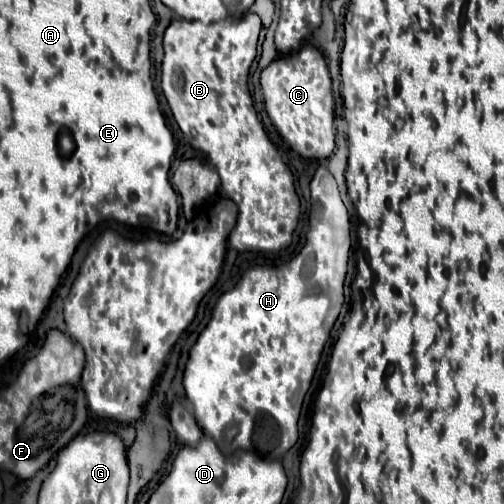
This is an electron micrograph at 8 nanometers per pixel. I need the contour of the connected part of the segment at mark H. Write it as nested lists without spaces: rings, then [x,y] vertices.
[[[319,166],[311,180],[311,206],[307,244],[303,250],[293,256],[289,264],[249,268],[241,282],[219,298],[209,326],[201,332],[189,354],[183,378],[187,398],[193,404],[199,426],[217,442],[223,454],[249,450],[263,460],[281,460],[299,438],[297,422],[303,398],[343,306],[343,282],[351,248],[349,214],[327,166]]]

